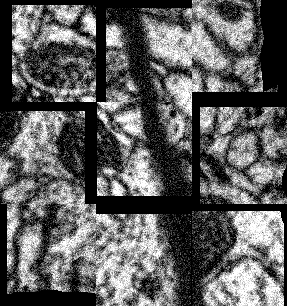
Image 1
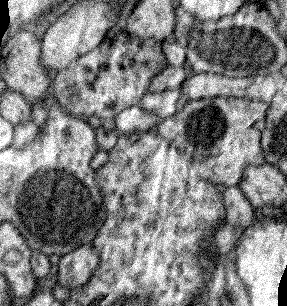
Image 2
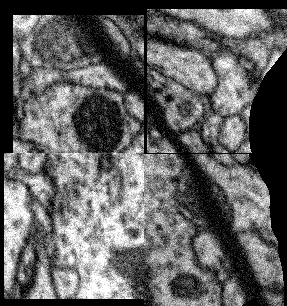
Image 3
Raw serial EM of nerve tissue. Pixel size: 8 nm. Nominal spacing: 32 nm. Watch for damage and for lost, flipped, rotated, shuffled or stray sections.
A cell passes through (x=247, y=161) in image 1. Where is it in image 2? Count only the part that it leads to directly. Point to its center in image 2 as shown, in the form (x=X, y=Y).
(x=11, y=106)

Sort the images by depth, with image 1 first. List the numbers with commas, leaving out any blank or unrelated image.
1, 3, 2

